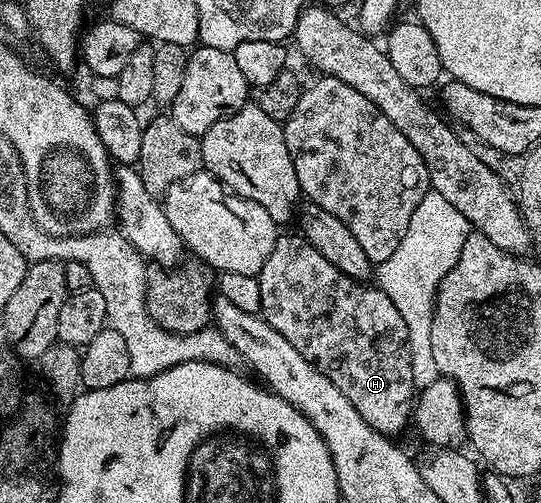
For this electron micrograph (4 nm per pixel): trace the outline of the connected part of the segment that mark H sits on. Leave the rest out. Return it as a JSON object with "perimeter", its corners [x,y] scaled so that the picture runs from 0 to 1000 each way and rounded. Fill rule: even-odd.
{"perimeter":[[[510,477],[505,499],[497,499],[497,507],[490,515],[490,523],[479,541],[479,569],[482,571],[482,630],[494,638],[505,652],[527,670],[549,694],[555,706],[566,718],[584,726],[603,750],[616,759],[638,785],[638,793],[645,793],[645,801],[652,801],[652,809],[660,809],[660,817],[667,825],[667,833],[675,833],[675,841],[682,841],[682,849],[689,849],[701,861],[717,865],[732,865],[763,829],[763,791],[769,787],[767,755],[763,753],[763,722],[760,720],[760,692],[752,680],[752,652],[749,638],[741,634],[741,626],[734,626],[734,614],[726,610],[726,602],[710,586],[706,575],[688,571],[688,575],[671,577],[662,571],[647,553],[640,551],[630,539],[623,539],[623,531],[616,531],[616,523],[608,523],[608,515],[601,515],[601,507],[588,503],[579,489],[569,483],[553,479],[523,479]]]}

